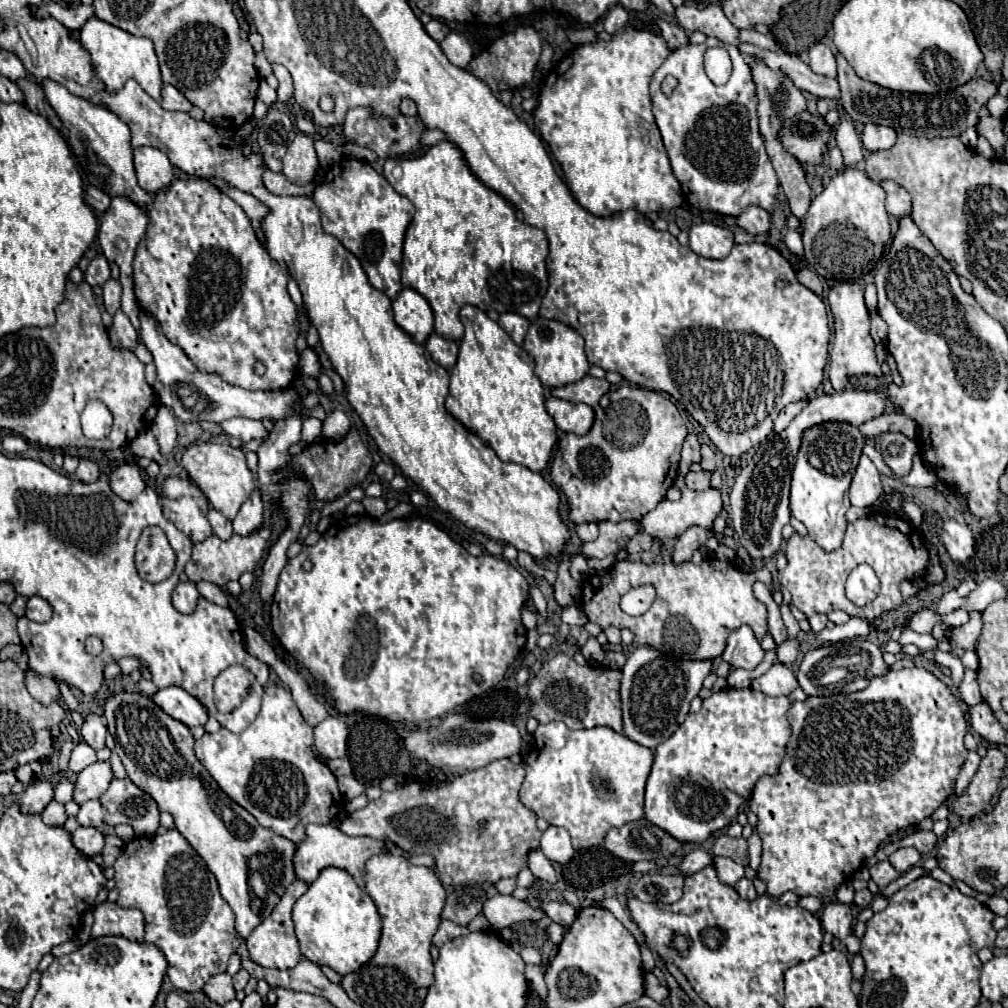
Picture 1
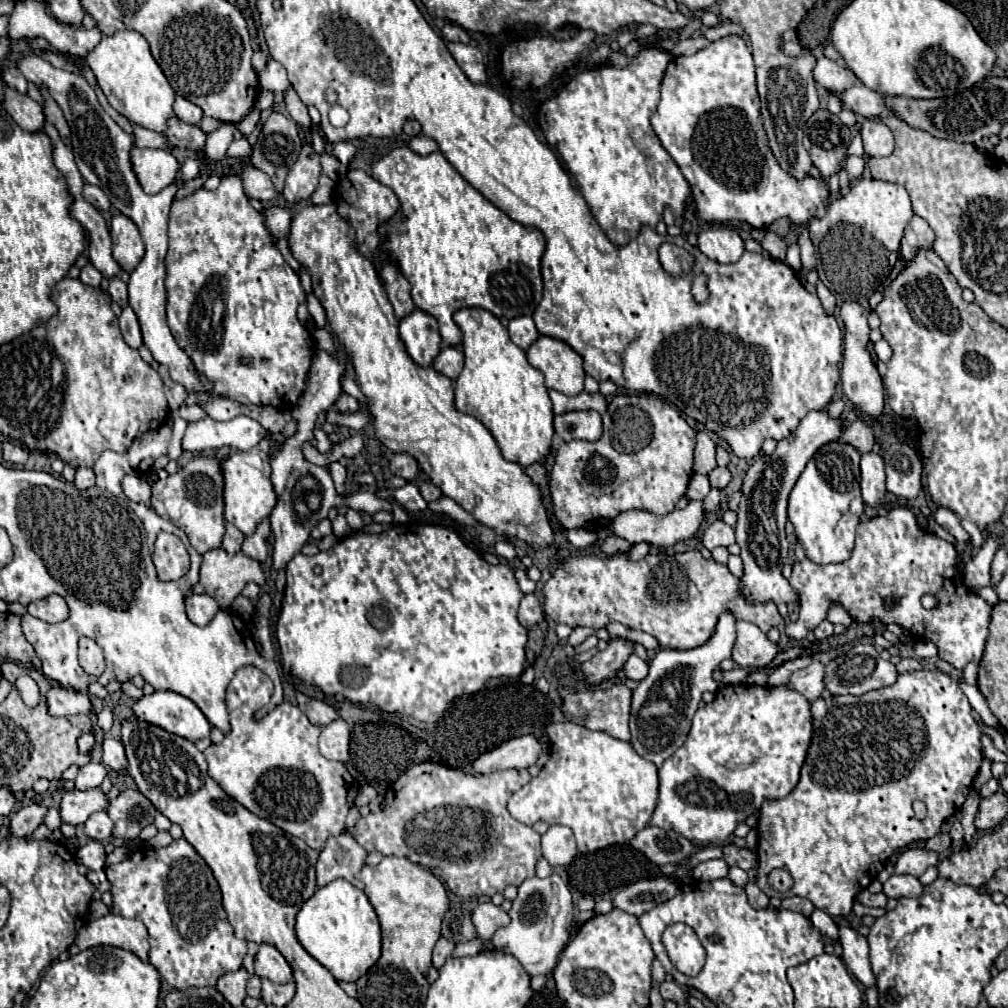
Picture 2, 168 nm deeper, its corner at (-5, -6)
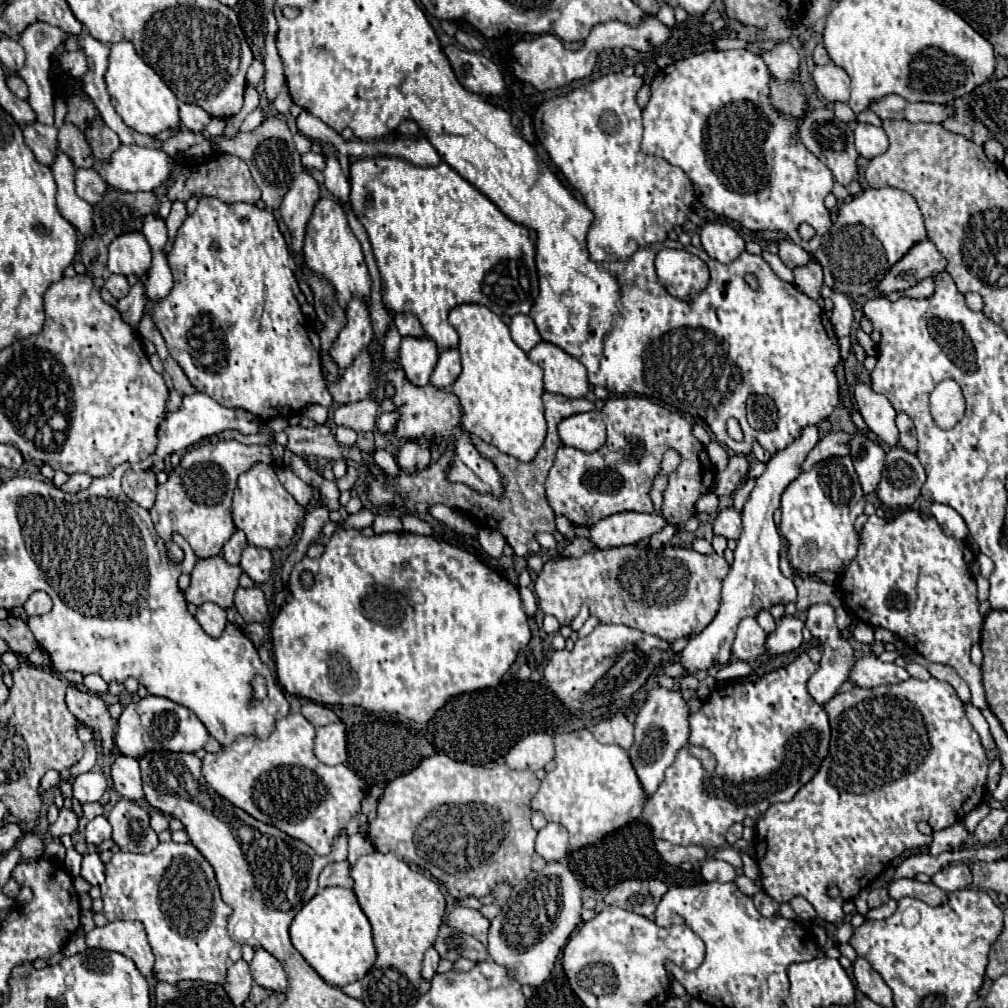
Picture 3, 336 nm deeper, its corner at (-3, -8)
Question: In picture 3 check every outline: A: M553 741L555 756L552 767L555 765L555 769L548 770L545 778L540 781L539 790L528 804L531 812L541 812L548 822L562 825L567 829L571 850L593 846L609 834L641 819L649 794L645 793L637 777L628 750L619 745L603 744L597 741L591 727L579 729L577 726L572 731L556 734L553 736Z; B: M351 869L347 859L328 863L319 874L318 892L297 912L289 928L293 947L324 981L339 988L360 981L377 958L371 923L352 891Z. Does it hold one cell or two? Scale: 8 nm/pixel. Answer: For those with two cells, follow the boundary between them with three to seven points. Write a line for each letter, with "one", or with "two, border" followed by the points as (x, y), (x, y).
A: one
B: two, border (319, 889), (332, 885), (351, 889)

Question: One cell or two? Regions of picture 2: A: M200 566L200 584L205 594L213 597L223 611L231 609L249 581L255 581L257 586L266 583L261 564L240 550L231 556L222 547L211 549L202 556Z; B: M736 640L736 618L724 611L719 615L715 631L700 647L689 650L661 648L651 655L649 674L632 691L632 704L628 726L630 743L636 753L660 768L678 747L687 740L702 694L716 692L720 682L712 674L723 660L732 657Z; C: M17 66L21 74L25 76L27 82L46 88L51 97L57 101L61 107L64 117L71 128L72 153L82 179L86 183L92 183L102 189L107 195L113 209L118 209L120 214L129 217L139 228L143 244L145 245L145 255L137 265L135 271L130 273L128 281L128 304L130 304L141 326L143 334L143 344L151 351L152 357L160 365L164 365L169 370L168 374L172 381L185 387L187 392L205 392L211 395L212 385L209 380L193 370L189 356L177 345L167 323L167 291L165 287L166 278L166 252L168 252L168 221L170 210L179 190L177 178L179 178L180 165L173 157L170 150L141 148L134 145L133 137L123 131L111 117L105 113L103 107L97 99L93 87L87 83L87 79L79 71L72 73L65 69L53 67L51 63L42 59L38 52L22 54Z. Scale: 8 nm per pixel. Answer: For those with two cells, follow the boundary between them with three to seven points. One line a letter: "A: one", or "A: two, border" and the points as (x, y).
A: one
B: one
C: two, border (133, 143), (129, 152), (130, 166), (146, 192), (159, 192), (176, 180)

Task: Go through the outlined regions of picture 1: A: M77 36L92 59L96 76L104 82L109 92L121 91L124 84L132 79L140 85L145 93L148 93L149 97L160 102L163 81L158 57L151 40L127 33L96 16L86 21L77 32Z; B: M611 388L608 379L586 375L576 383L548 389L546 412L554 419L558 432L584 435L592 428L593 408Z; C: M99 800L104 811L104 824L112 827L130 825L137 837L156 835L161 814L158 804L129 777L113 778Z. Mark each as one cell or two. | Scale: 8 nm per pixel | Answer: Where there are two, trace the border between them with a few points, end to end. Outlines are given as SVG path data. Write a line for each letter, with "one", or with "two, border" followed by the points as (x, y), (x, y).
A: one
B: two, border (548, 394), (551, 393), (554, 396), (574, 402), (583, 402), (593, 407)
C: one

